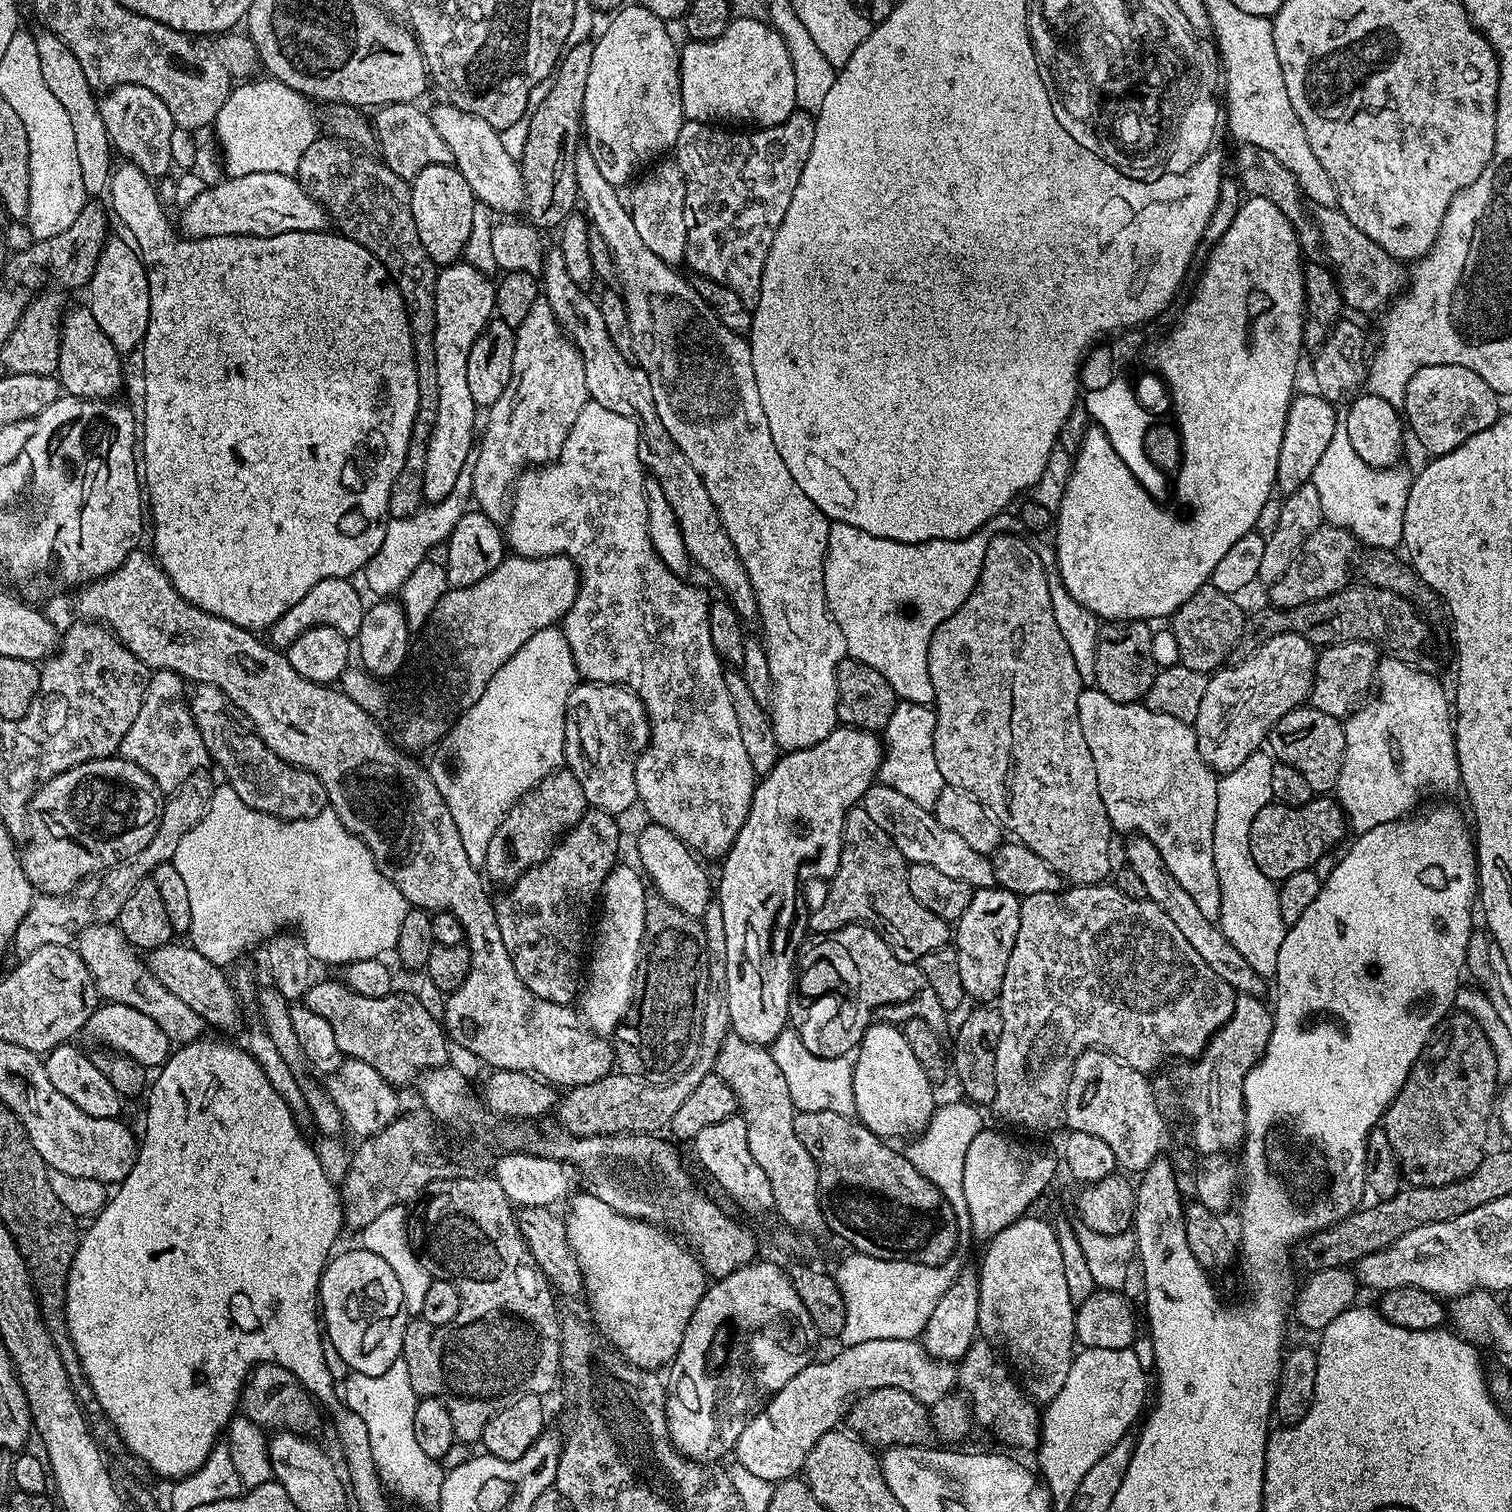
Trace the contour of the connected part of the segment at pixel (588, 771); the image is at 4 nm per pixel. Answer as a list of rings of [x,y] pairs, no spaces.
[[[591,682],[577,683],[572,689],[564,711],[564,764],[567,771],[572,772],[574,778],[578,778],[584,799],[593,809],[621,814],[620,812],[626,811],[632,803],[637,803],[636,766],[634,751],[632,752],[632,735],[635,734],[636,727],[640,727],[640,730],[647,729],[648,719],[640,699],[628,689],[616,684]]]

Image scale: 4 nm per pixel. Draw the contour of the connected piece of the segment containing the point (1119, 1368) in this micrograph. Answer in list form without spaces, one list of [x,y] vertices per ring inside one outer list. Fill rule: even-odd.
[[[1131,1347],[1084,1348],[1077,1351],[1070,1370],[1066,1373],[1066,1382],[1060,1384],[1056,1397],[1047,1401],[1045,1408],[1048,1409],[1043,1409],[1038,1472],[1057,1509],[1067,1509],[1068,1503],[1076,1497],[1082,1478],[1090,1474],[1090,1466],[1094,1466],[1094,1462],[1102,1459],[1116,1443],[1129,1435],[1132,1423],[1139,1418],[1140,1411],[1144,1408],[1144,1391],[1148,1384],[1144,1381],[1144,1368],[1132,1351]]]

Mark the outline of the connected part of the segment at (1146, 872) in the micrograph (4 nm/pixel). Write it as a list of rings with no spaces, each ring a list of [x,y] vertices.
[[[1136,838],[1133,840],[1136,841],[1128,848],[1128,860],[1132,863],[1133,874],[1140,879],[1140,884],[1144,887],[1143,895],[1166,913],[1167,917],[1178,927],[1178,930],[1185,935],[1186,940],[1194,946],[1194,950],[1237,993],[1241,995],[1252,994],[1254,996],[1264,993],[1267,984],[1265,977],[1260,976],[1253,970],[1249,962],[1225,938],[1219,925],[1215,921],[1206,918],[1198,904],[1194,902],[1194,898],[1186,890],[1183,890],[1182,886],[1178,885],[1177,880],[1170,874],[1170,870],[1166,870],[1166,866],[1162,864],[1162,854],[1158,854],[1156,847],[1146,839]]]

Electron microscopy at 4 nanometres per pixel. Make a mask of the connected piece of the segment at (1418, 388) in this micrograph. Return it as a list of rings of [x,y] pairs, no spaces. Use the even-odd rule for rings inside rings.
[[[1439,364],[1420,368],[1410,378],[1404,404],[1407,421],[1412,422],[1415,437],[1429,457],[1445,456],[1474,434],[1489,428],[1502,415],[1501,397],[1480,377],[1479,372],[1466,366]]]

